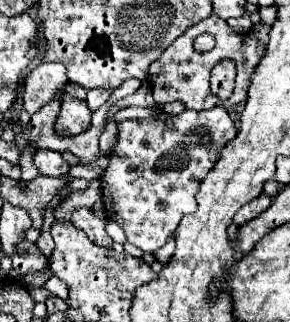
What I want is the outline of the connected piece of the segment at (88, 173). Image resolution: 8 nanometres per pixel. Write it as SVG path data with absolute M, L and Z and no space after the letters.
M100 151L100 155L100 158L94 163L94 165L70 167L69 174L72 177L85 179L87 181L100 178L102 172L107 168L109 163L108 154L106 154L106 152Z

